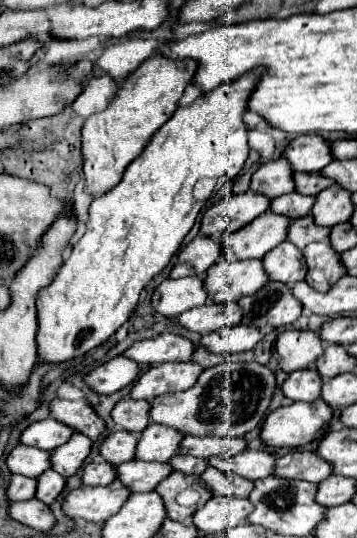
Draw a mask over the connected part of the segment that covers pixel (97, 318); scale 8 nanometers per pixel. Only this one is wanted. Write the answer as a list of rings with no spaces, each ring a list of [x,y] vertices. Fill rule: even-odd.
[[[245,74],[235,82],[215,88],[207,98],[197,98],[189,108],[175,110],[175,114],[155,132],[145,150],[125,168],[121,182],[91,202],[83,236],[73,244],[69,260],[63,262],[53,284],[39,292],[37,298],[39,360],[63,362],[81,356],[107,342],[109,336],[129,320],[145,284],[169,264],[171,256],[193,228],[195,218],[205,204],[203,201],[241,172],[249,154],[247,126],[241,116],[247,110],[247,94],[251,94],[251,86],[255,86],[255,74]]]

